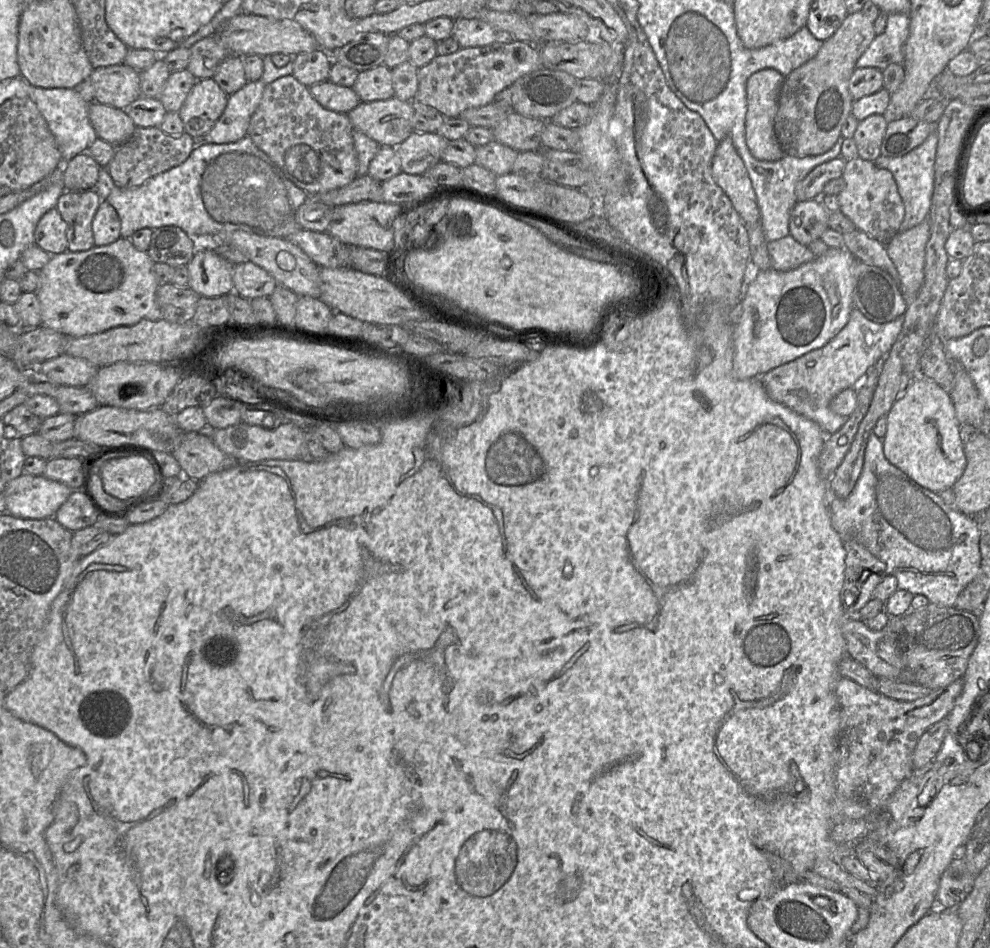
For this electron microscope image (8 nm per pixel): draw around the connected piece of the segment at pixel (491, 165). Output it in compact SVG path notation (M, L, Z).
M495 140L475 148L475 164L491 171L495 176L511 173L518 152Z

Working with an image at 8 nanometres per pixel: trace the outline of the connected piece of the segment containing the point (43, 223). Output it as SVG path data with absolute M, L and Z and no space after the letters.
M56 207L45 213L38 222L34 244L52 256L68 251L67 224Z

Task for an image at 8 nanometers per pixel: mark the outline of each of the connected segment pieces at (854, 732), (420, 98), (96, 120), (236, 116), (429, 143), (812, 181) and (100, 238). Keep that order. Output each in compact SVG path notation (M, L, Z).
M840 678L835 689L840 708L835 770L838 797L864 802L870 810L884 808L898 786L913 774L912 757L919 739L931 726L950 713L962 690L963 680L960 678L944 688L932 691L921 699L907 702L887 698L857 684L849 678Z
M526 42L460 48L453 54L436 56L418 69L418 89L412 102L431 106L445 118L457 118L466 109L490 104L498 92L541 68L539 49Z
M96 101L90 103L89 119L98 138L115 147L127 141L136 129L133 120L123 109Z
M260 79L248 81L241 89L230 94L222 115L202 141L225 144L245 137L251 117L262 99L265 86L266 84Z
M413 131L396 149L401 171L411 175L424 174L442 160L447 140L434 133Z
M839 156L813 168L795 187L797 202L820 199L824 185L842 176L845 163L846 161Z
M102 200L92 221L96 246L111 244L121 238L121 221L115 208Z

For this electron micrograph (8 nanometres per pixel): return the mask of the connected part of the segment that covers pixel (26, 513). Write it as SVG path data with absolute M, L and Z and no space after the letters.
M23 473L5 487L6 513L31 519L55 517L72 491L65 484L44 475Z

